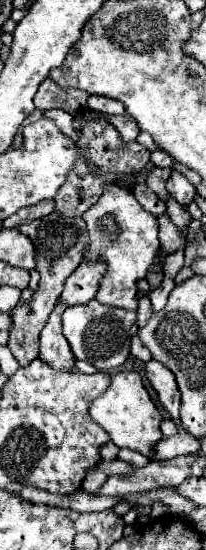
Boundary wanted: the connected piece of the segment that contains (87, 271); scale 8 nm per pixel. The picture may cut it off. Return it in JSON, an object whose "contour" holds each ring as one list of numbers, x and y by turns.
{"contour":[[82,260,82,264,72,272,72,276,68,276,60,300,66,306,90,302,96,296,96,292,100,288,100,280,104,278,104,274,106,274,104,260,96,260,96,262]]}

